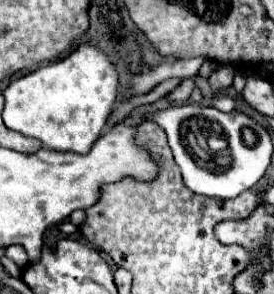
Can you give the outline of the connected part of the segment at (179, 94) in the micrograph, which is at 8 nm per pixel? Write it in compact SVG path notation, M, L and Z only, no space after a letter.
M183 79L183 83L181 83L177 89L173 89L173 91L167 95L167 99L169 99L171 103L175 103L175 105L185 103L185 101L189 99L193 87L195 87L195 81L193 81L193 79Z

